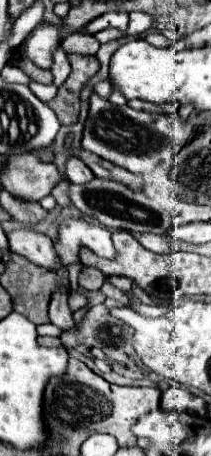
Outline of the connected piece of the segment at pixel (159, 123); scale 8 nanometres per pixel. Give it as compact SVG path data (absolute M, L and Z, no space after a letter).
M91 95L91 109L83 131L83 149L91 151L137 175L147 175L159 163L173 159L179 147L195 135L195 127L181 121L179 115L151 115L135 111L129 105L117 107L99 95Z

